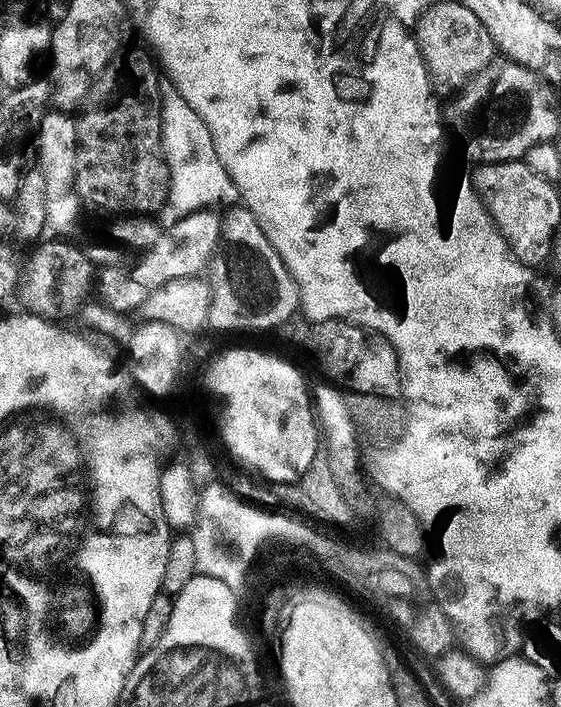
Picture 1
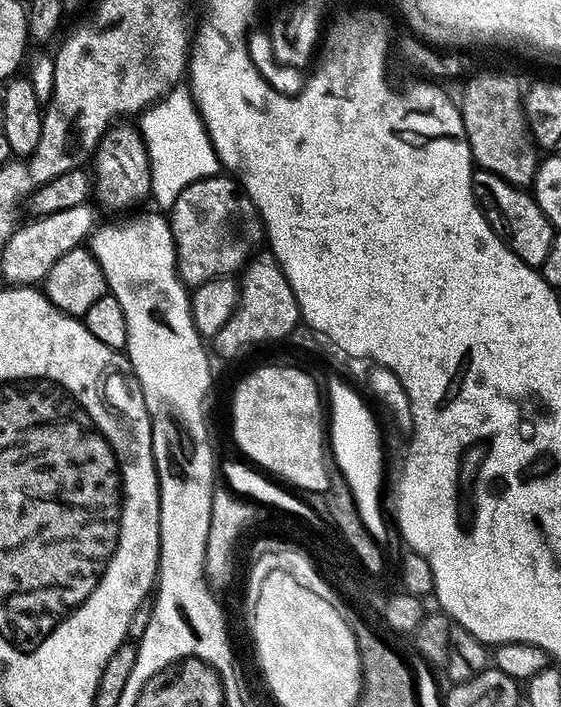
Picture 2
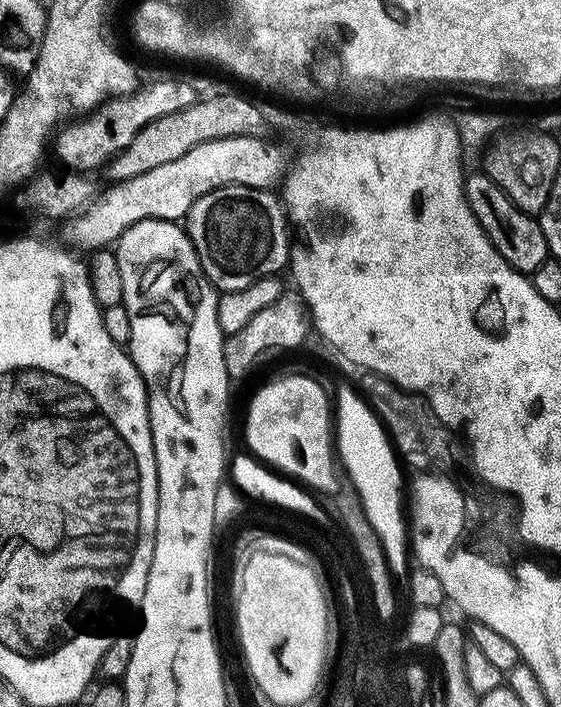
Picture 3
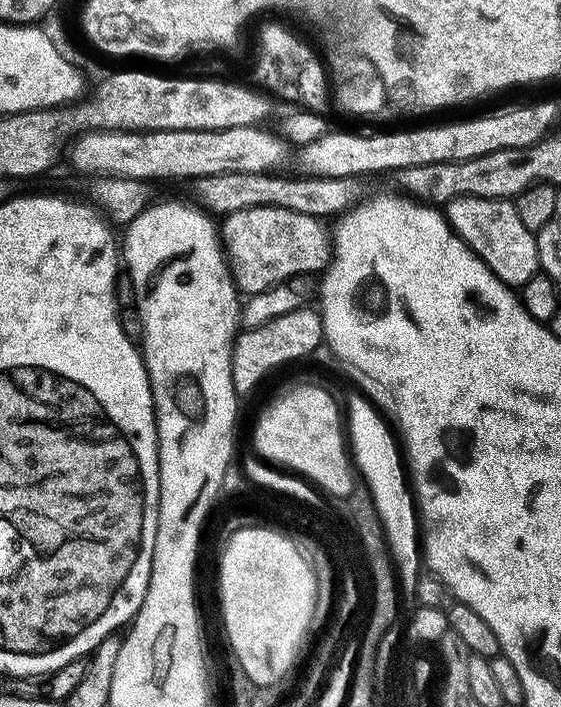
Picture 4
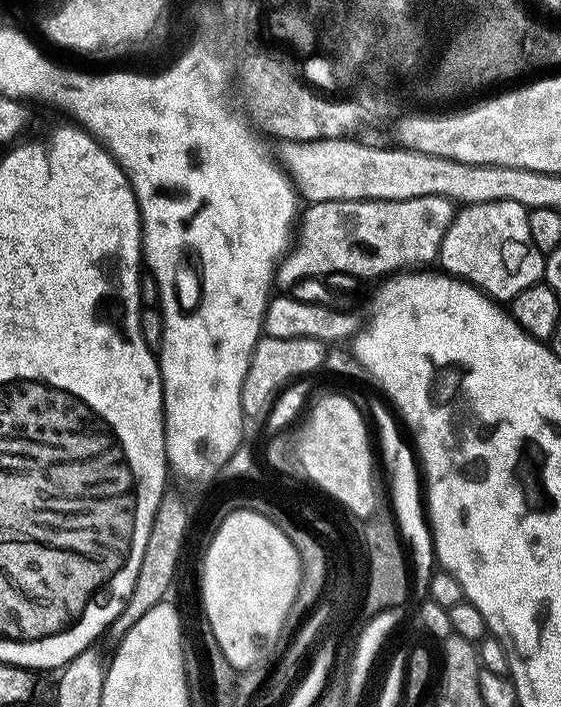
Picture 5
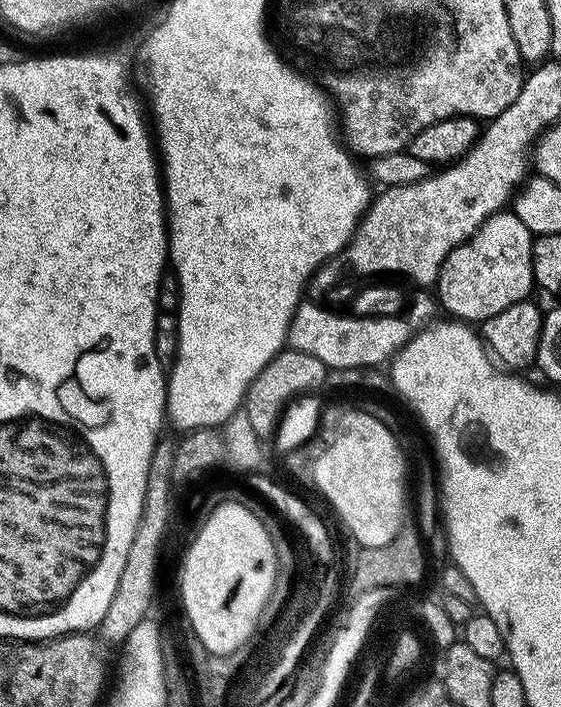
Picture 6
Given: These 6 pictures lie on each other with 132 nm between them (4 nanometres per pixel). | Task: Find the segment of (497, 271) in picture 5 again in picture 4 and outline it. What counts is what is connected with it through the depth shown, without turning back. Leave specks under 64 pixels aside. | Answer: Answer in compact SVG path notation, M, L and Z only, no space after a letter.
M463 196L454 198L454 202L446 205L446 215L452 229L509 288L523 290L526 282L541 275L537 233L531 232L523 224L522 218L518 218L518 210L513 201Z

